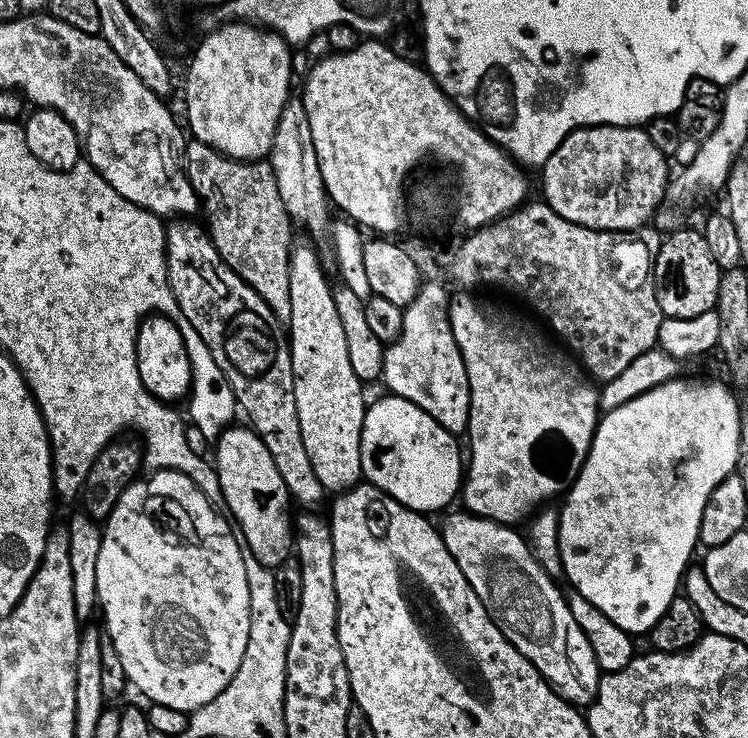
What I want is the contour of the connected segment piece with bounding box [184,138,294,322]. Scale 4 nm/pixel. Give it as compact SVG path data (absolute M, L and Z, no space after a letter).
M192 138L184 145L184 170L188 173L190 186L194 186L197 201L202 202L202 216L204 212L208 219L206 231L212 237L212 245L226 266L260 295L262 302L270 306L281 322L287 322L290 318L290 250L294 243L294 224L278 192L271 163L267 159L235 160L206 146L206 142Z

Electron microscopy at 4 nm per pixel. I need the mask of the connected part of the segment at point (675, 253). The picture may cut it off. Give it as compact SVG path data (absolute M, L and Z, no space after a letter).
M677 227L660 241L656 265L652 271L658 294L658 306L667 318L698 318L716 307L722 271L714 260L703 231Z

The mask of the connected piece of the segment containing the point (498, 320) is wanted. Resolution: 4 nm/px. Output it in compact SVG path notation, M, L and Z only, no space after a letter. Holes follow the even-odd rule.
M460 295L464 296L457 300L455 297L449 303L448 317L454 342L458 342L462 362L466 362L466 378L470 386L466 437L468 436L468 448L472 451L472 461L469 464L467 461L466 475L462 480L463 507L473 516L485 516L487 520L499 524L516 526L524 515L527 517L533 509L540 506L535 504L540 504L551 496L559 497L569 487L564 480L548 480L548 474L540 470L538 464L532 464L532 452L540 438L542 448L550 446L546 434L556 432L558 424L562 436L560 440L564 440L564 446L568 442L566 464L556 464L556 460L550 464L550 472L554 476L573 474L572 468L566 466L578 466L578 462L584 462L588 457L586 446L592 445L592 436L584 430L578 432L578 426L590 424L586 422L586 416L590 418L588 406L580 406L578 412L574 406L576 416L572 416L572 400L568 394L568 382L572 382L572 378L578 378L581 369L567 355L564 357L551 352L538 337L531 336L526 329L511 324L504 316L487 312L472 297L475 295ZM558 388L562 394L556 396ZM556 398L562 398L558 402L564 404L564 412L560 416L556 416Z

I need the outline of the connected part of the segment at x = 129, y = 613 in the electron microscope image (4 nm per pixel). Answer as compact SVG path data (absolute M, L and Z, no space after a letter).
M156 470L149 476L152 476L149 480L133 479L118 498L107 520L103 521L102 550L98 550L96 575L98 612L104 615L103 631L114 642L118 658L122 658L122 670L126 670L129 685L133 689L136 687L146 699L153 700L172 712L191 714L206 706L206 702L214 702L214 698L218 698L218 694L222 694L222 690L230 686L230 678L238 674L238 666L242 666L242 654L246 654L246 642L250 638L250 586L246 586L248 567L242 562L241 541L233 525L209 502L206 494L202 494L202 490L198 490L198 486L194 486L194 482L186 478L186 474L174 470Z

